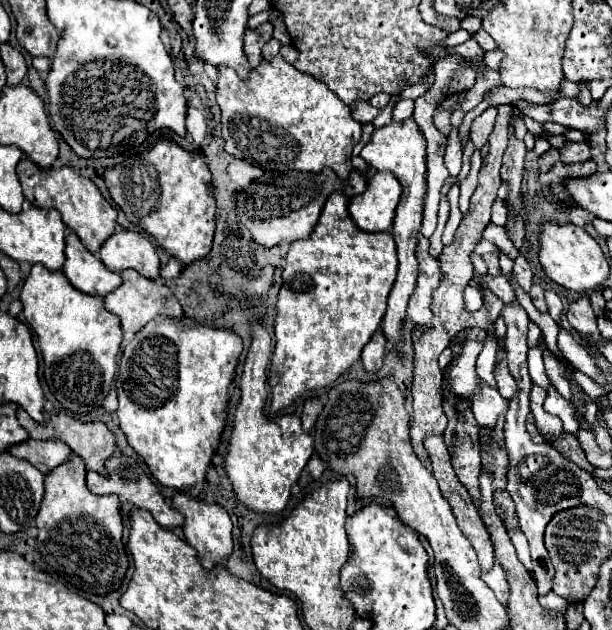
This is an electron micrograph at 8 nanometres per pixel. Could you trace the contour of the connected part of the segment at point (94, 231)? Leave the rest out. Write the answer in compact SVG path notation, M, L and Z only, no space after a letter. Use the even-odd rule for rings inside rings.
M24 157L18 163L18 179L22 183L24 197L36 207L58 209L64 223L80 237L80 241L84 243L84 247L88 251L96 253L100 249L100 245L104 243L104 239L108 239L108 235L114 233L116 209L102 197L98 187L88 177L82 177L76 169L62 165L58 169L50 167L46 171L46 169L38 167L34 161L30 161L28 157Z

